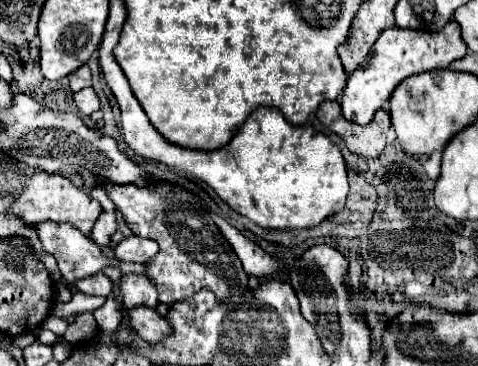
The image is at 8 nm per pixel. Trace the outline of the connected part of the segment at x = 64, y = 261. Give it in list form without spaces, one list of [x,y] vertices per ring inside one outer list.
[[[44,222],[44,224],[34,224],[32,228],[36,228],[36,234],[40,236],[40,242],[42,242],[42,248],[44,252],[48,252],[50,256],[56,258],[58,262],[58,268],[64,276],[64,280],[68,280],[68,284],[74,284],[76,280],[80,278],[86,278],[86,276],[92,276],[96,272],[100,272],[104,266],[118,266],[122,270],[122,274],[128,274],[128,272],[134,272],[134,274],[144,274],[144,266],[142,264],[132,264],[132,262],[120,262],[120,260],[110,260],[106,258],[100,248],[88,240],[78,228],[72,228],[72,224],[52,224],[52,222]]]

